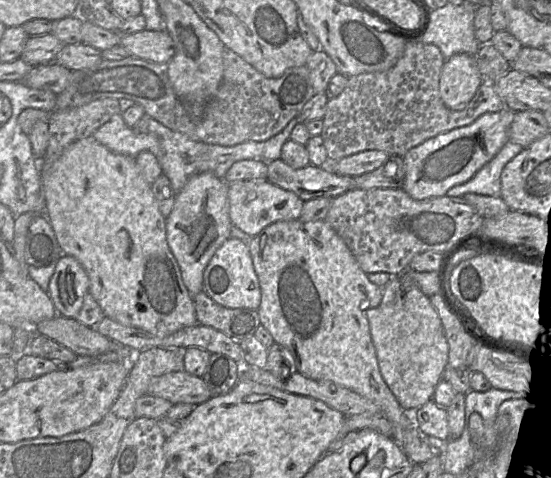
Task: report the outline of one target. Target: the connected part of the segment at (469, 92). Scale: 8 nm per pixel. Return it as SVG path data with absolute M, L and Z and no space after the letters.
M465 53L453 55L442 68L439 83L441 100L451 110L462 110L483 82L476 56Z

